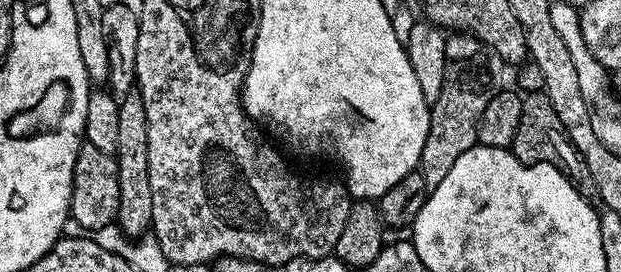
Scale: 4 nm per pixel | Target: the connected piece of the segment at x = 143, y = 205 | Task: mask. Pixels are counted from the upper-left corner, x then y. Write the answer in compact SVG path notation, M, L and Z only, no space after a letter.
M137 89L121 95L118 114L116 161L118 183L121 188L121 206L118 209L116 222L127 235L142 236L151 229L152 188L148 184L148 120L144 112L144 100L138 95Z

